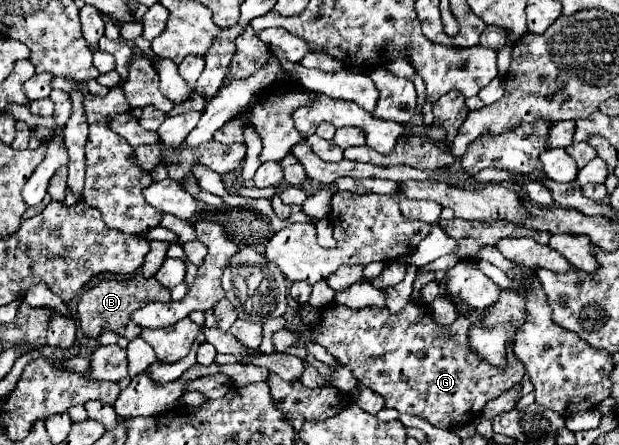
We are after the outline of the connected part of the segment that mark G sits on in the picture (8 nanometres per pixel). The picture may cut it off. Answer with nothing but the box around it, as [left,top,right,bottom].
[315,303,525,429]

